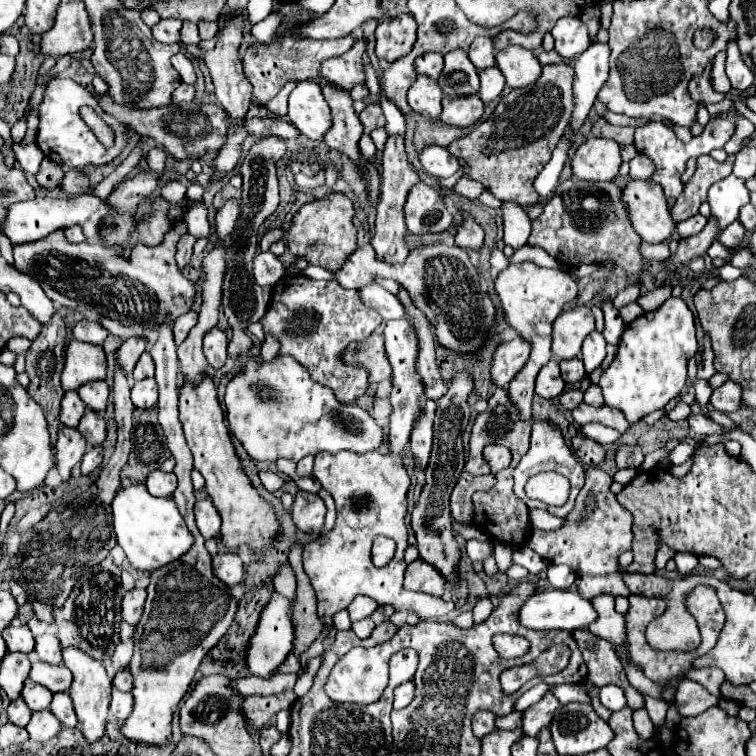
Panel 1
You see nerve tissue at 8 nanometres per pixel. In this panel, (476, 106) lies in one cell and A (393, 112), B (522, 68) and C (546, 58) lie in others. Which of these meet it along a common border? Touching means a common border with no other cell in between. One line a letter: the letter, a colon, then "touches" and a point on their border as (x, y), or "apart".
A: apart
B: apart
C: apart

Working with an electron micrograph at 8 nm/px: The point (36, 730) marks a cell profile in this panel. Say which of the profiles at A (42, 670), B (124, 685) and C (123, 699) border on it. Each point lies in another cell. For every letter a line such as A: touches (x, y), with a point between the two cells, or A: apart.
A: apart
B: apart
C: apart

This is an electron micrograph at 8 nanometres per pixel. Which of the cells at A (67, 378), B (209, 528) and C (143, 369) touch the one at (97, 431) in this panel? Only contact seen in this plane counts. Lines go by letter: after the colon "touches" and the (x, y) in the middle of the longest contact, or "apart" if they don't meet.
A: apart
B: apart
C: apart

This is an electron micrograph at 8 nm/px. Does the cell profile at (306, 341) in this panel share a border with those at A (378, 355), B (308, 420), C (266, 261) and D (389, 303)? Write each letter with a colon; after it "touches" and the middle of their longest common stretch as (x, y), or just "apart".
A: touches (355, 363)
B: touches (316, 381)
C: touches (278, 280)
D: touches (370, 306)

